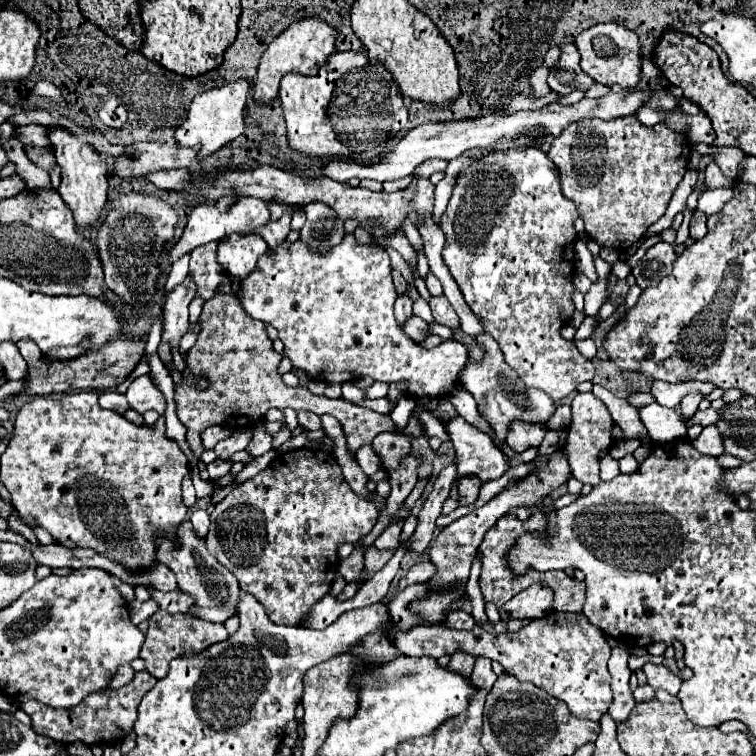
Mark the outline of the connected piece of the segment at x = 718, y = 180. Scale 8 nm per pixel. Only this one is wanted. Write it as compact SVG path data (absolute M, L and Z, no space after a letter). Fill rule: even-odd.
M709 163L705 167L705 187L707 189L719 189L719 187L731 189L731 187L735 187L735 179L723 175L723 171L715 163Z

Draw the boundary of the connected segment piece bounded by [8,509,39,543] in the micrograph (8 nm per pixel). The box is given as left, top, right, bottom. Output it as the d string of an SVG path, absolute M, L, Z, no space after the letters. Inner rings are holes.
M16 509L13 510L11 516L8 519L8 526L12 531L16 531L23 535L28 541L32 543L39 543L38 539L35 537L33 529L30 529L21 521Z

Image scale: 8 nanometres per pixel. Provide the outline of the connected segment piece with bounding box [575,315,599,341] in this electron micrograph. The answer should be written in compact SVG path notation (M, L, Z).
M597 315L593 317L586 316L580 325L580 328L576 330L575 337L577 337L577 341L589 338L598 323Z

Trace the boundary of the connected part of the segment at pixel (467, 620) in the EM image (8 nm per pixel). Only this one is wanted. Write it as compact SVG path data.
M455 609L455 611L451 611L451 613L447 615L445 625L447 625L449 629L473 629L473 627L475 627L475 621L473 621L473 617L471 617L469 613L465 613L465 611L461 611L461 609Z

